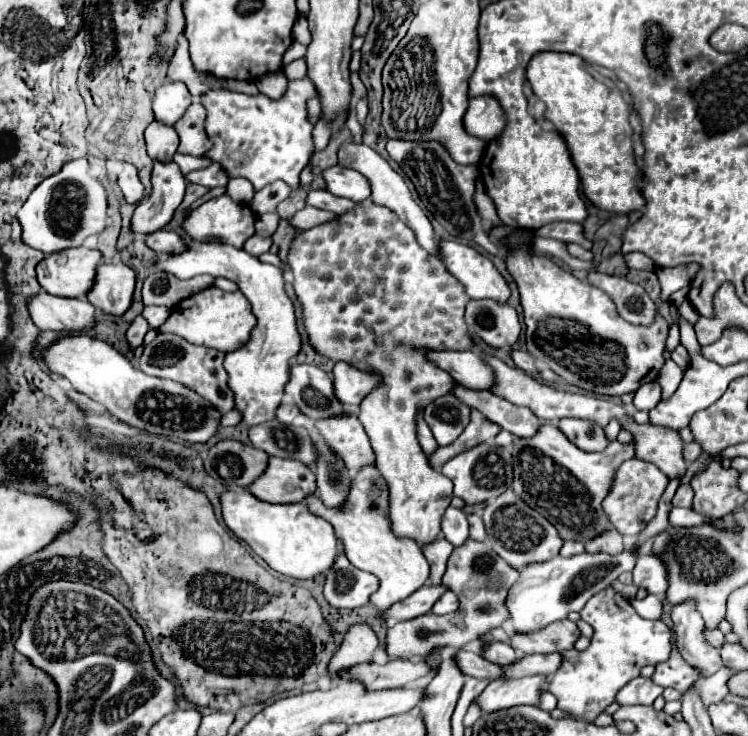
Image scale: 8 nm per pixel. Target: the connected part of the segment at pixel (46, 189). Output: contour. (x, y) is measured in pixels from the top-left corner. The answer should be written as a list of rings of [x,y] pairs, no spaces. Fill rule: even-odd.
[[[78,161],[68,163],[44,179],[18,211],[22,225],[22,239],[26,245],[44,253],[58,253],[70,247],[80,247],[86,237],[98,235],[106,227],[106,195],[100,193],[100,185],[90,177],[88,167],[78,167]]]

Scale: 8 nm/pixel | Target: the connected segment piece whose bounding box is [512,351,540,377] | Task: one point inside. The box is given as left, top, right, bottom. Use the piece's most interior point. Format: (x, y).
(525, 361)

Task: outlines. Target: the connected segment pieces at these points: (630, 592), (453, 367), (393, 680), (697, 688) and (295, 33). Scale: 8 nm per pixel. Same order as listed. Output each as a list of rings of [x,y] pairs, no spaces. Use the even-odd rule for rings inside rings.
[[[616,580],[611,583],[612,587],[616,589],[626,600],[632,601],[636,598],[638,588],[635,585],[624,585]]]
[[[426,351],[430,363],[448,371],[458,383],[470,389],[490,389],[492,369],[474,351]]]
[[[392,659],[384,665],[378,663],[358,663],[350,667],[350,671],[342,671],[342,679],[354,679],[364,683],[368,691],[382,691],[386,687],[406,687],[418,677],[424,677],[430,671],[428,663],[424,661],[410,661],[410,659]]]
[[[722,667],[722,669],[716,671],[714,675],[704,677],[704,679],[698,679],[688,691],[698,693],[698,697],[700,697],[702,703],[704,703],[704,707],[708,709],[710,705],[720,703],[720,701],[726,697],[726,691],[728,691],[728,689],[726,689],[726,681],[728,681],[730,675],[732,675],[732,671],[726,669],[726,667]]]
[[[300,15],[298,21],[294,23],[294,29],[292,29],[292,37],[302,43],[302,45],[308,45],[310,43],[310,29],[308,29],[308,21]]]

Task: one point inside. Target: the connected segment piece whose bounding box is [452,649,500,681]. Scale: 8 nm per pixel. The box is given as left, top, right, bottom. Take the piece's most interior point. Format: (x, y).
(473, 665)

